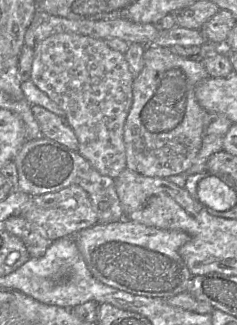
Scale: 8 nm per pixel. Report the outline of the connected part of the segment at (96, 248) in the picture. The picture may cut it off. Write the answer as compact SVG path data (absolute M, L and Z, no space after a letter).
M122 219L109 224L95 224L75 234L77 248L91 274L100 282L119 290L146 297L163 298L187 291L192 274L179 254L182 245L190 236L181 230L163 230Z

